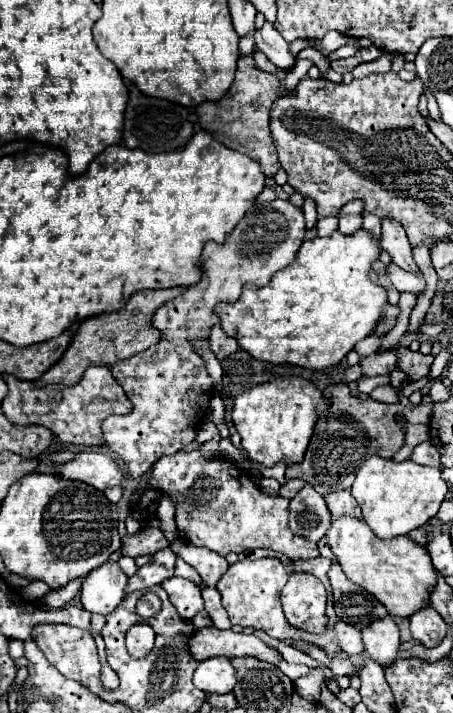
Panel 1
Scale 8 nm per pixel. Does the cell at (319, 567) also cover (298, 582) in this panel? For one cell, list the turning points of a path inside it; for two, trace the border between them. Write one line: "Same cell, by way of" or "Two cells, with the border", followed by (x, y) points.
Two cells, with the border (325, 630), (328, 624), (326, 614), (328, 595), (325, 586), (319, 578), (310, 573), (292, 573), (280, 595)

